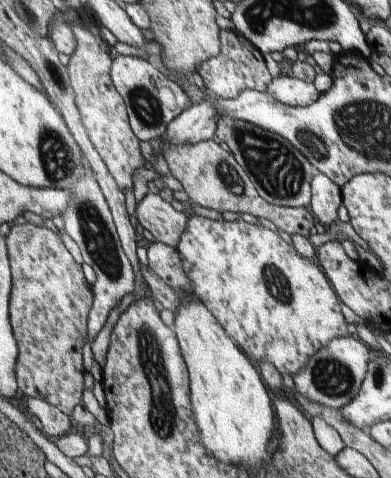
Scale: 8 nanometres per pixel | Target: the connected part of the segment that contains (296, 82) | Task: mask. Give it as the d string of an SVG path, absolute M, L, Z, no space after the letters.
M283 75L272 79L267 92L276 100L293 107L311 105L321 95L314 87L314 83L300 80L298 77Z

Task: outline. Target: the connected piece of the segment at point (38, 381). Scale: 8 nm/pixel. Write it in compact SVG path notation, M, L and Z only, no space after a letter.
M28 222L11 224L6 240L12 283L9 321L19 348L15 364L17 385L28 397L44 398L64 414L72 416L74 408L82 400L84 390L82 346L86 340L86 318L89 318L93 305L93 290L90 290L82 274L82 266L66 250L58 231L48 223L42 226Z

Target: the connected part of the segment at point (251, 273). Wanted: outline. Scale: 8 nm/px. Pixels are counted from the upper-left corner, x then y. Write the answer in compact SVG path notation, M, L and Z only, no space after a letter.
M191 215L187 229L180 237L178 251L183 269L191 279L192 295L211 310L227 334L256 365L267 361L281 374L294 377L306 366L308 359L332 339L350 336L338 295L332 290L328 277L313 259L303 257L293 244L285 242L277 230L242 219L212 220Z

